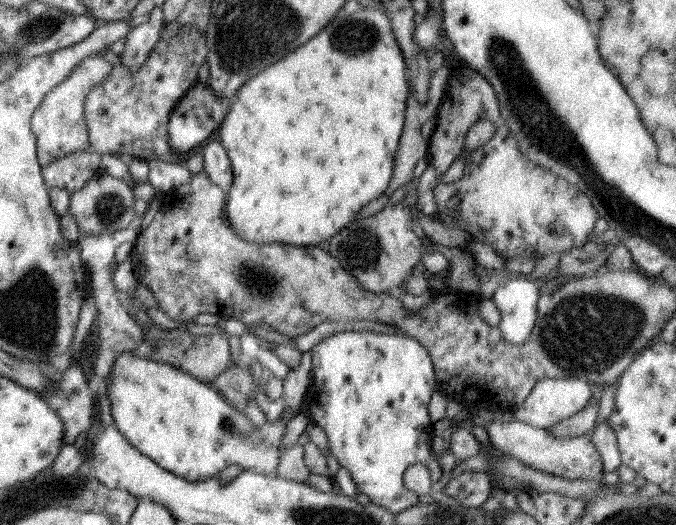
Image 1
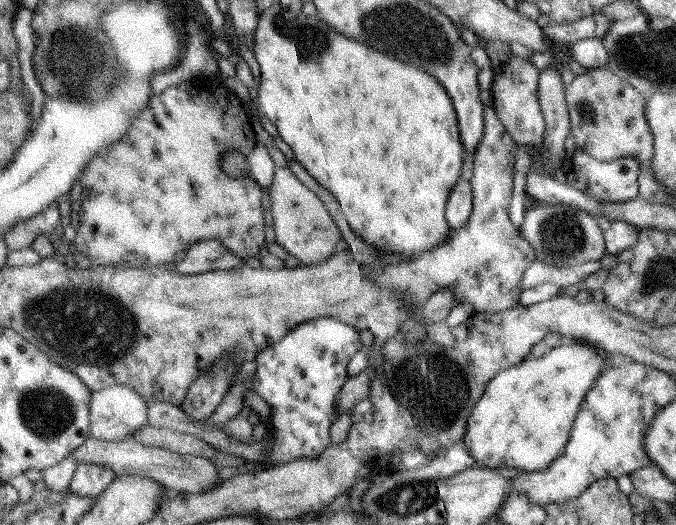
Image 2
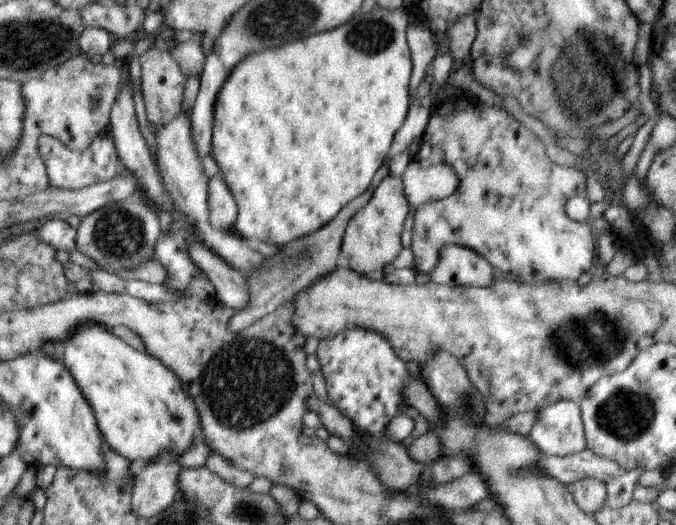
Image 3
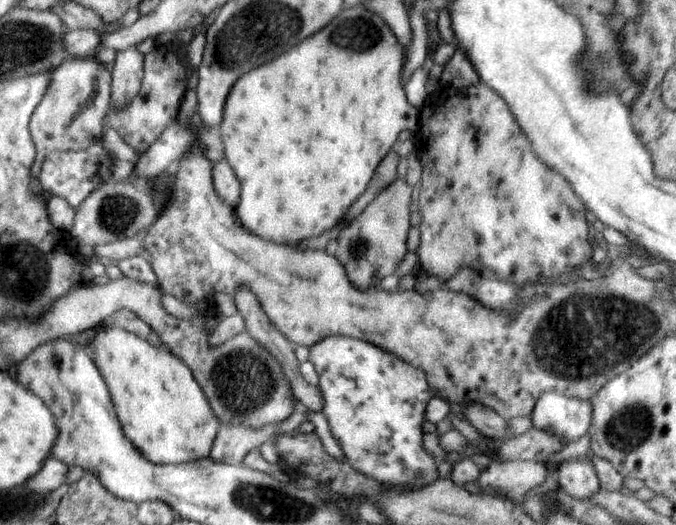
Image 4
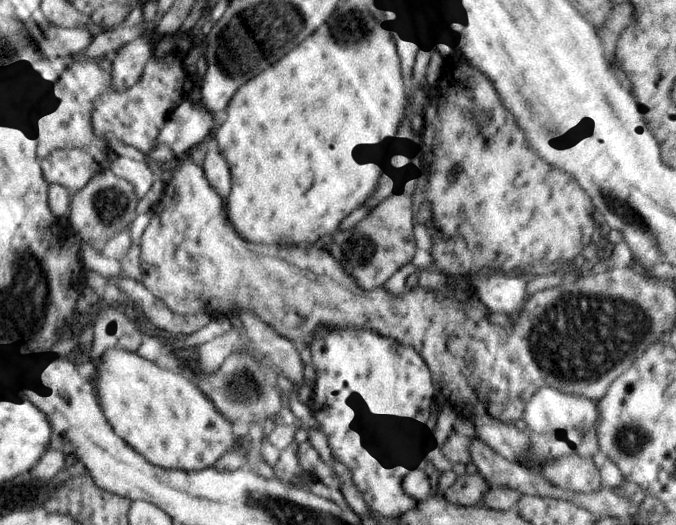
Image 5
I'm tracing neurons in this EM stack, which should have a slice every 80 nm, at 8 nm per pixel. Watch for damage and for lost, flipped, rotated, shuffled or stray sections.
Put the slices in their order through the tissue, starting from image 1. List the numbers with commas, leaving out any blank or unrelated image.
1, 5, 4, 2, 3

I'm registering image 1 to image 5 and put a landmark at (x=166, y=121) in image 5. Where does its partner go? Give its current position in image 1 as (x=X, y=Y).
(x=169, y=120)

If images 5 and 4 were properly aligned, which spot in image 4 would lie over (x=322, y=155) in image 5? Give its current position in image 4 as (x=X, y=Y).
(x=325, y=153)

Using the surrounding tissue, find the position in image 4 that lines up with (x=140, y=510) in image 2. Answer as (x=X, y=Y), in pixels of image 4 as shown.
(x=537, y=519)

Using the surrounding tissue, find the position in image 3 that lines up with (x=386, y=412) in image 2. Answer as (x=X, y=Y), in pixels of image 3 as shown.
(x=283, y=426)

